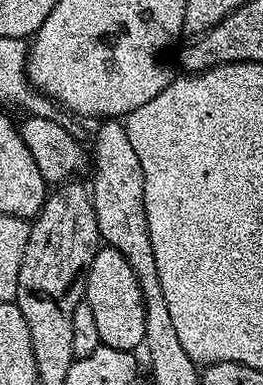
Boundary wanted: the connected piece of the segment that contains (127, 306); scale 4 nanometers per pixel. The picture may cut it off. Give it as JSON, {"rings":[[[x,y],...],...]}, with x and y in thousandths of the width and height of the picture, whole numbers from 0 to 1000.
{"rings":[[[403,639],[380,642],[331,706],[323,787],[354,805],[380,896],[430,909],[513,914],[551,878],[551,795],[521,712],[464,660]]]}

